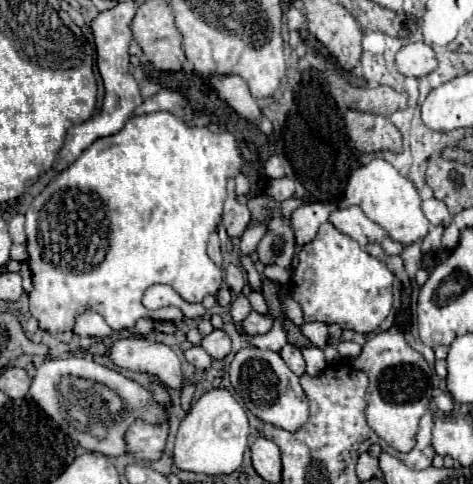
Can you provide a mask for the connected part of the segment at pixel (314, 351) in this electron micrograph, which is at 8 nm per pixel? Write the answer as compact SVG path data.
M302 348L302 356L304 356L304 360L306 360L306 372L310 374L310 376L316 376L316 374L320 374L324 368L326 368L326 356L324 356L324 352L320 350L320 348Z

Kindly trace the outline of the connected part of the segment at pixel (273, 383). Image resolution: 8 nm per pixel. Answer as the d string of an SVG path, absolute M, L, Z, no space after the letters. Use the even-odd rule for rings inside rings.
M256 346L242 348L230 364L230 382L244 406L262 422L270 422L292 432L308 420L306 394L298 382L298 376L284 364L278 352L260 350Z

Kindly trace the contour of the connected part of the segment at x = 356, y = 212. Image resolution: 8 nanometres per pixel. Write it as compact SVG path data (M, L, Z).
M352 206L352 208L338 208L330 214L328 222L332 222L342 234L354 238L360 246L366 246L368 242L378 242L386 254L394 256L394 254L400 254L402 252L402 244L398 242L392 242L388 238L388 234L378 226L374 224L372 220L368 220L364 216L364 212L360 212L360 208Z

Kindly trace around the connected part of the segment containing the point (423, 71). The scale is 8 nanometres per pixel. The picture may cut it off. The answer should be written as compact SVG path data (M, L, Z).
M414 42L414 44L404 46L396 54L396 66L404 76L420 78L420 76L426 76L426 74L434 72L438 62L436 62L434 50L428 44Z

